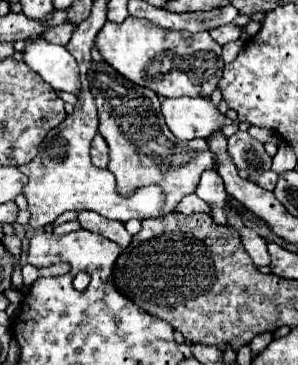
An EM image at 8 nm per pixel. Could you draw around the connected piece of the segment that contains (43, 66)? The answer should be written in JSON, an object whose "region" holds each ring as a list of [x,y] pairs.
{"region":[[[42,35],[30,37],[24,47],[24,63],[40,73],[40,77],[54,89],[68,93],[80,91],[78,63],[66,47],[48,43]]]}

